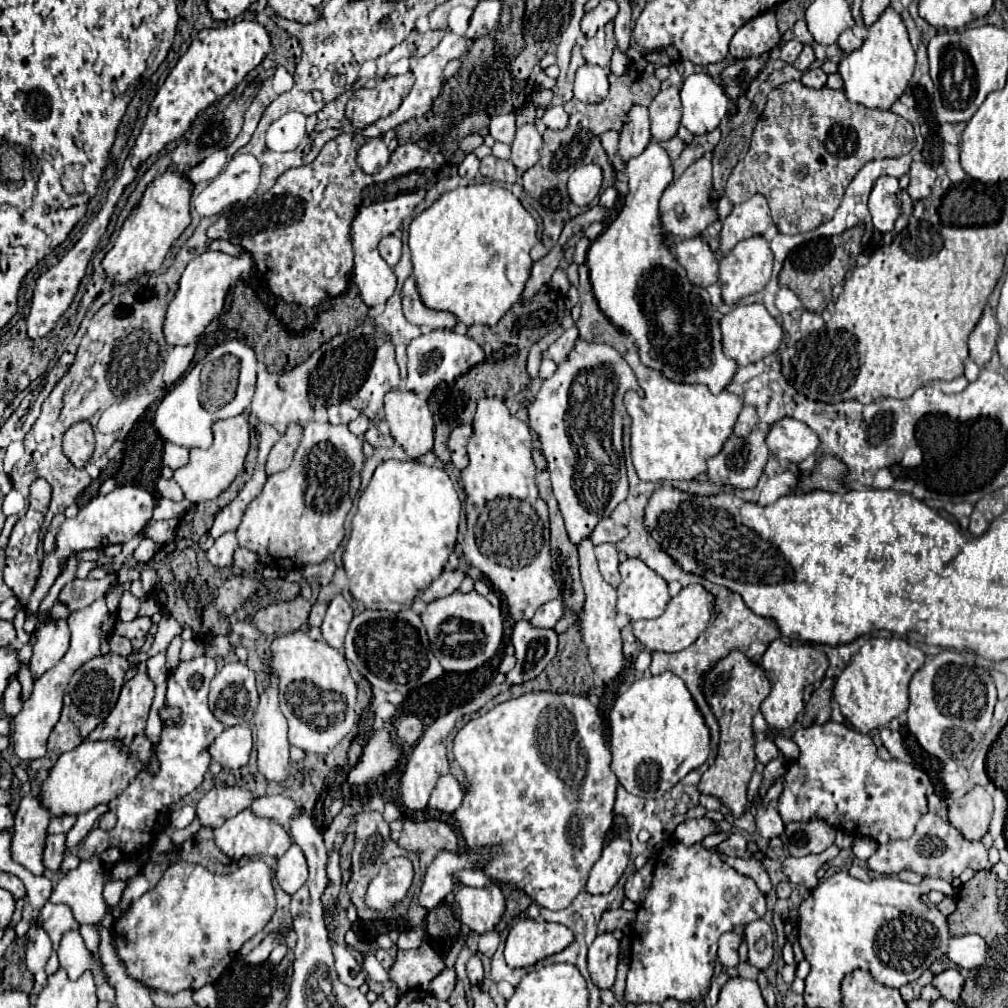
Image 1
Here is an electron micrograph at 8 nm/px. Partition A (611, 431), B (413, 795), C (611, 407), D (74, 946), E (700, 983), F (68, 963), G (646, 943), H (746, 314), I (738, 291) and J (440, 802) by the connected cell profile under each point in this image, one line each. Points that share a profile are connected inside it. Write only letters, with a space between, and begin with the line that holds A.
A C
B
D F
E G
H
I
J

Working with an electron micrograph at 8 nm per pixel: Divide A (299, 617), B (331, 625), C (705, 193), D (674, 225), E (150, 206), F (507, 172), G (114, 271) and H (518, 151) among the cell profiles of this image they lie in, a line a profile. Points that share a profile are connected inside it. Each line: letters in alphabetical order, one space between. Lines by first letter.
A
B
C D
E G
F
H

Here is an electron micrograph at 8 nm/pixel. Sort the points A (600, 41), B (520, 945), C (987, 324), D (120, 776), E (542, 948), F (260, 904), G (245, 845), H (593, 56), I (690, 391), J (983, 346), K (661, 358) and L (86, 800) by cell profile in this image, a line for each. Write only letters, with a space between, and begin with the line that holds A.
A H
B E
C J
D L
F
G
I
K

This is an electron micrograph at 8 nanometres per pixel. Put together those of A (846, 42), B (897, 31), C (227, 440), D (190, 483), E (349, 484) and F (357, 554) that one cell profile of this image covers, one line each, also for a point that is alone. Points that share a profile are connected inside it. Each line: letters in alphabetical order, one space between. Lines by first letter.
A
B
C D
E
F

